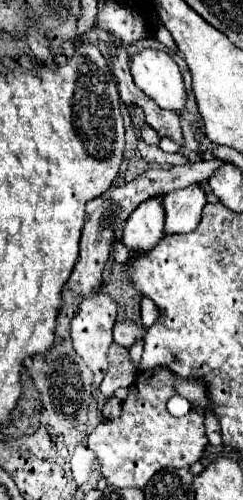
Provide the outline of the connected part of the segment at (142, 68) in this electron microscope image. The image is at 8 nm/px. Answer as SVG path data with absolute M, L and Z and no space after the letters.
M146 47L130 57L130 71L134 83L162 109L184 111L186 91L182 73L168 53Z

